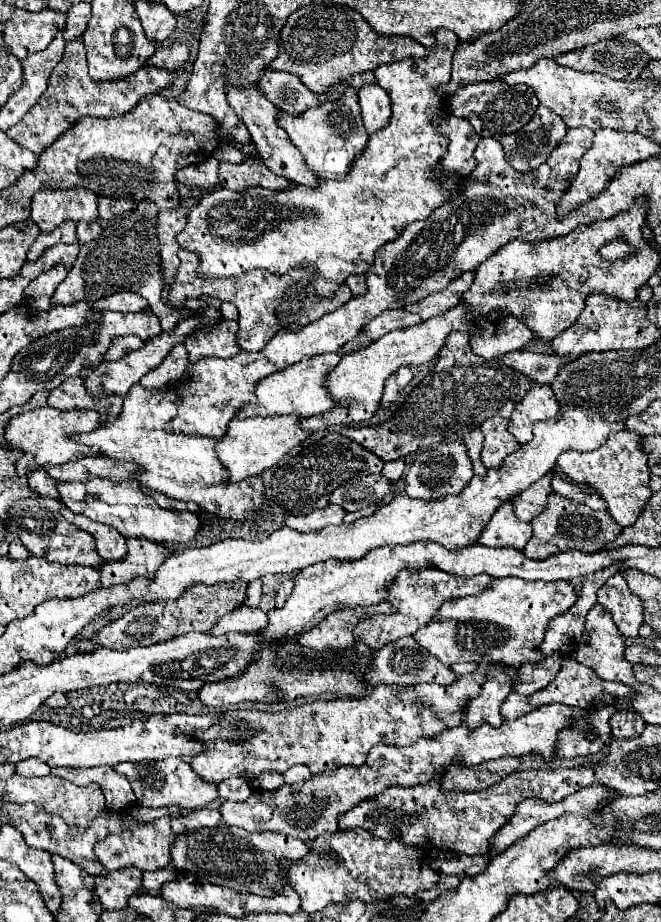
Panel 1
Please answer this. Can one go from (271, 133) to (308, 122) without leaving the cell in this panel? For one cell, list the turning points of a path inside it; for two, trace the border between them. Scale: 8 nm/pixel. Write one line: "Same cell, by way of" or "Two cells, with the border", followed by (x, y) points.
Two cells, with the border (279, 111), (279, 125), (288, 133), (290, 140), (302, 153), (306, 164), (312, 169), (312, 172), (315, 172), (321, 179)

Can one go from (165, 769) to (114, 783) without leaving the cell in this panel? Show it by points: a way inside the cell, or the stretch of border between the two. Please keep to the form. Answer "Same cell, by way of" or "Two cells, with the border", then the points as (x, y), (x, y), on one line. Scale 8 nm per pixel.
Two cells, with the border (114, 767), (120, 774), (126, 776), (126, 778), (128, 778), (128, 780), (130, 781), (130, 784), (132, 785), (132, 790), (135, 794), (135, 803)

